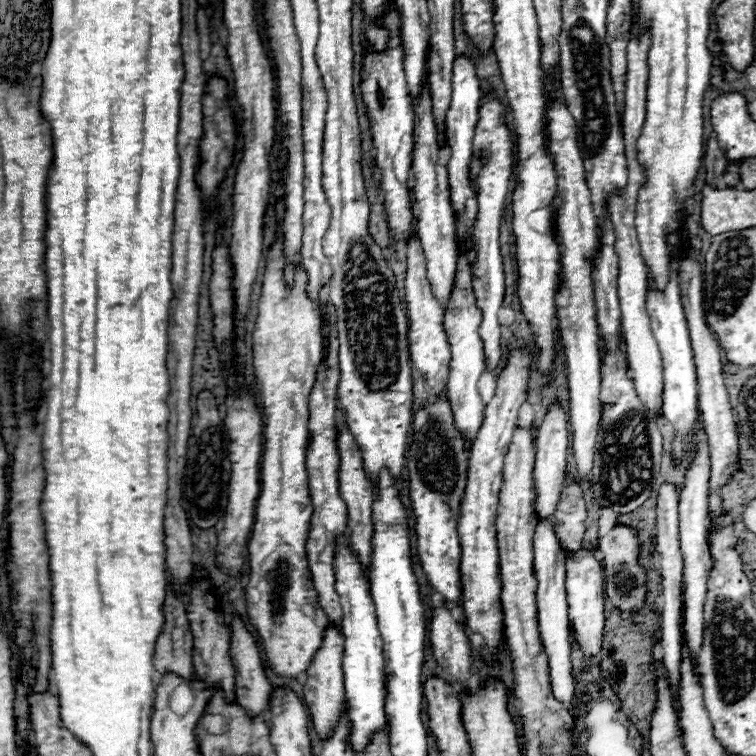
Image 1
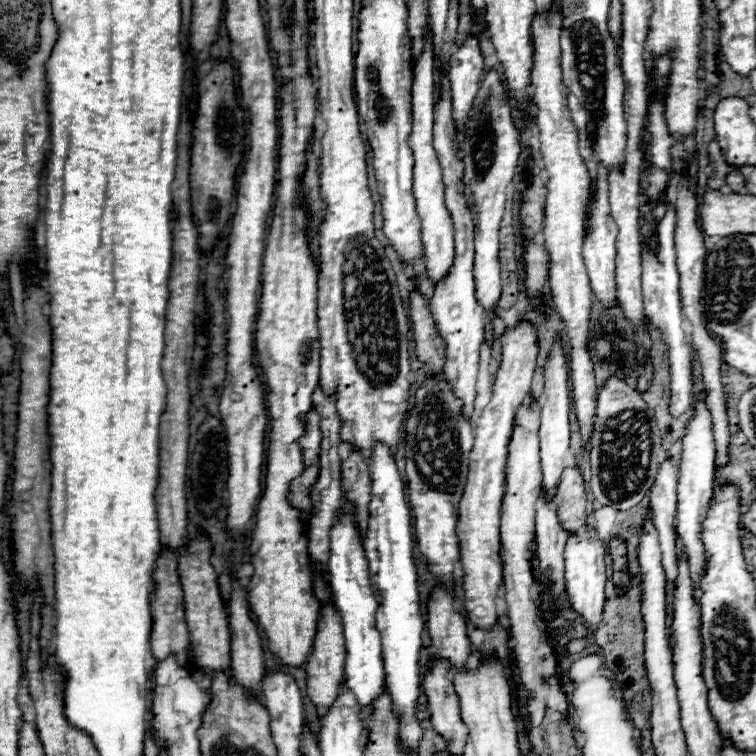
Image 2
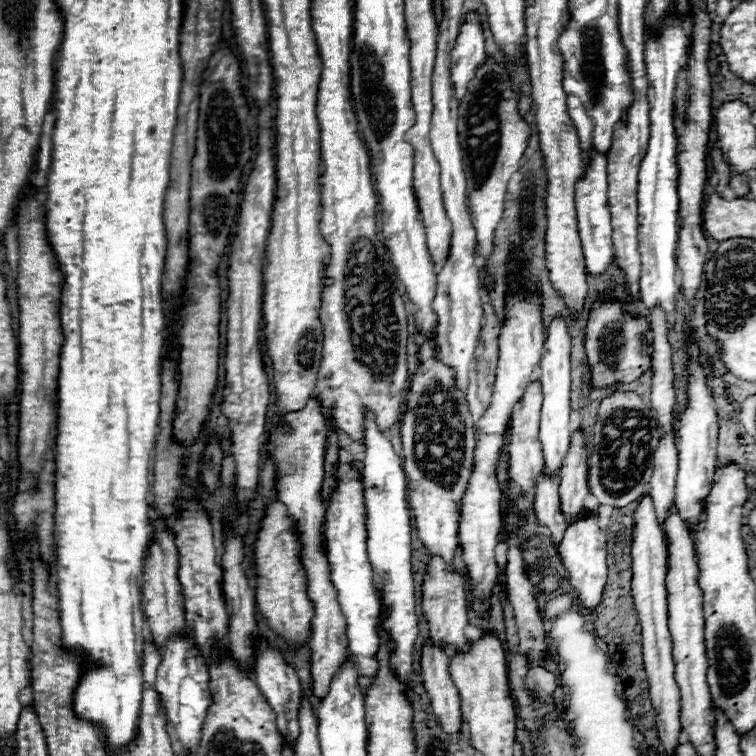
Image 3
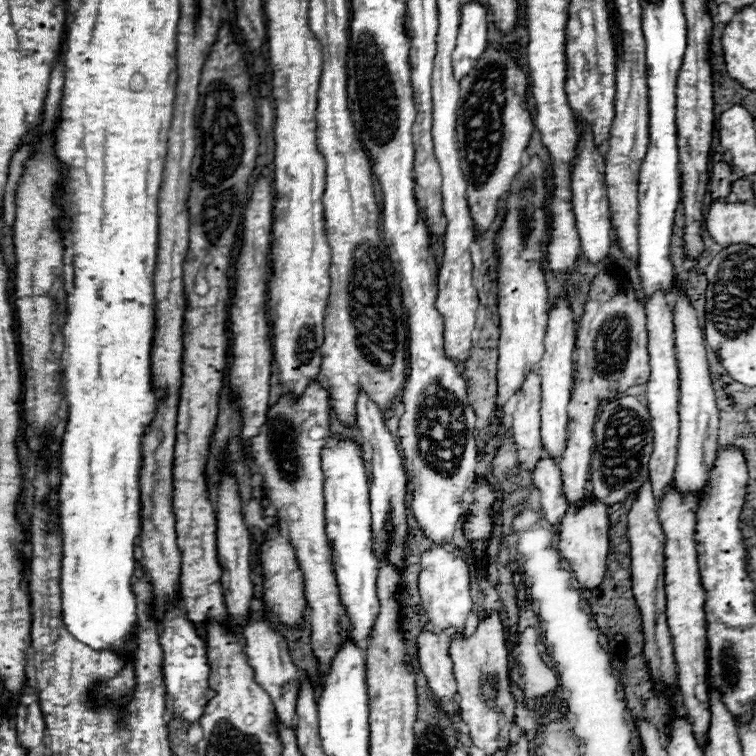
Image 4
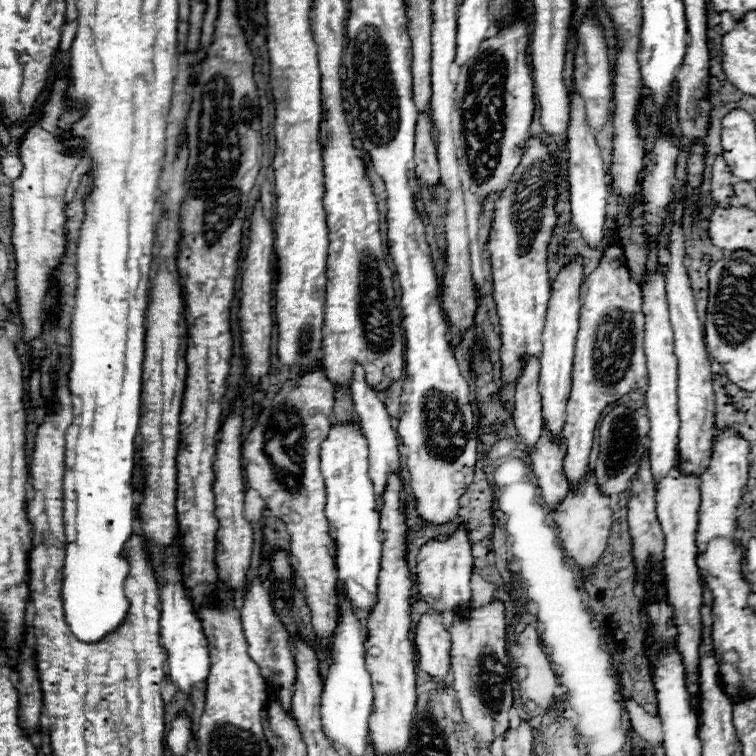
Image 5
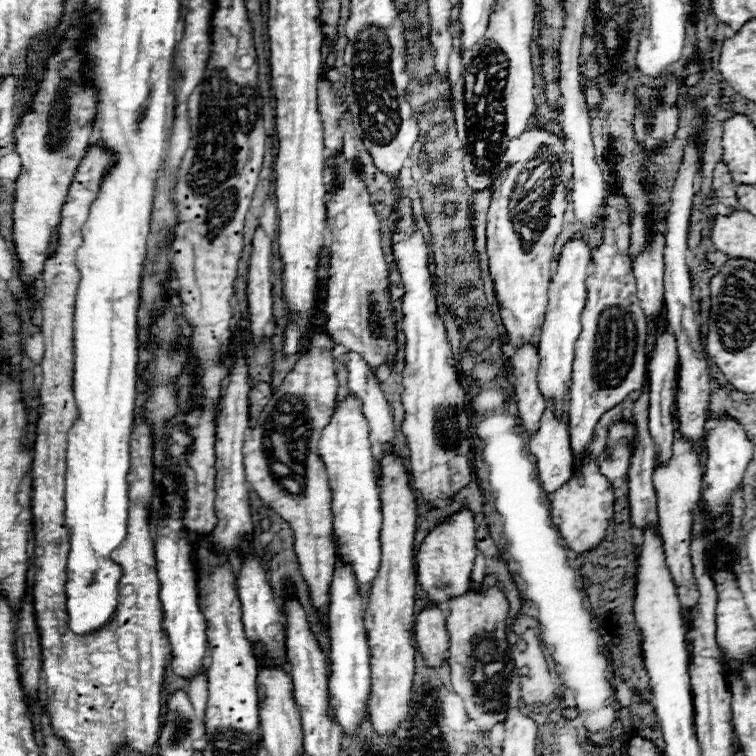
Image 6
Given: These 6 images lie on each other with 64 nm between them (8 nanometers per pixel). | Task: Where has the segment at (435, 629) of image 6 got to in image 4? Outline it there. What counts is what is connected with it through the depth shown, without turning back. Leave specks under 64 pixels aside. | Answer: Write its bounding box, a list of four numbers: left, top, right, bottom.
[416,632,456,714]

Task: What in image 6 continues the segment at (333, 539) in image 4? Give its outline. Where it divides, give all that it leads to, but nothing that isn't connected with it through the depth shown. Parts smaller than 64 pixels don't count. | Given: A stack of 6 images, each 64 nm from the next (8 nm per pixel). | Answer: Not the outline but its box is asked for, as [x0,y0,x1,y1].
[320,394,380,596]

